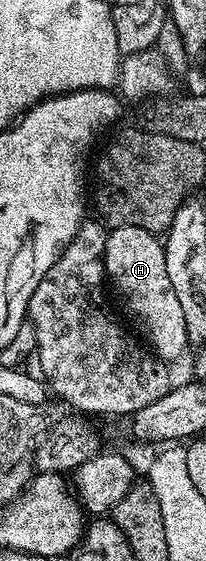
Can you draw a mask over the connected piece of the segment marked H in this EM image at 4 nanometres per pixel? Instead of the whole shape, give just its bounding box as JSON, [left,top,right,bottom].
[105,226,190,362]

